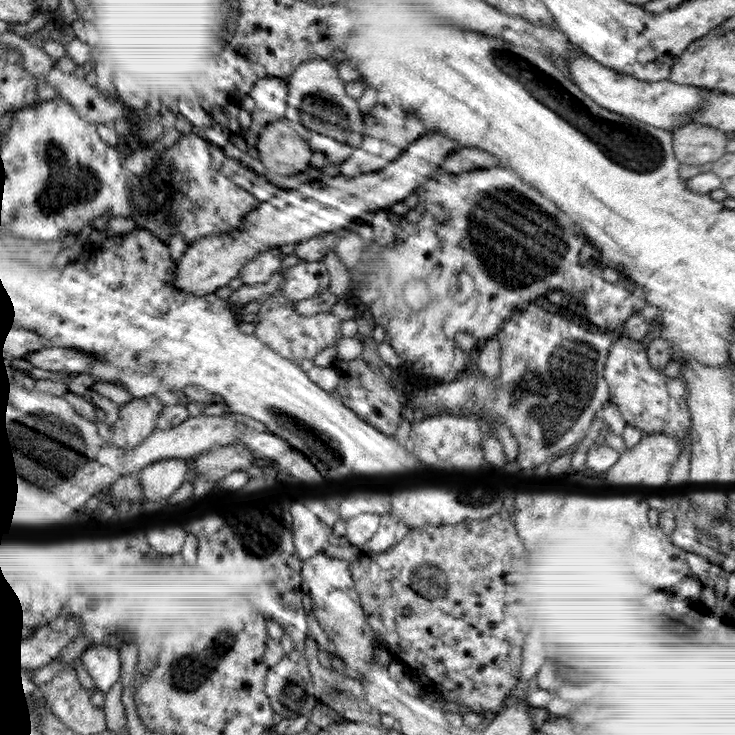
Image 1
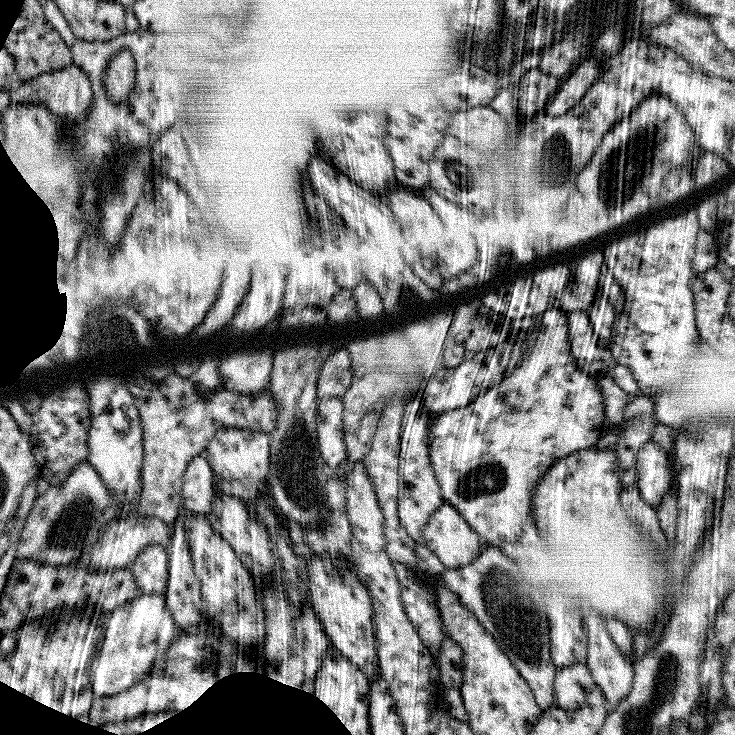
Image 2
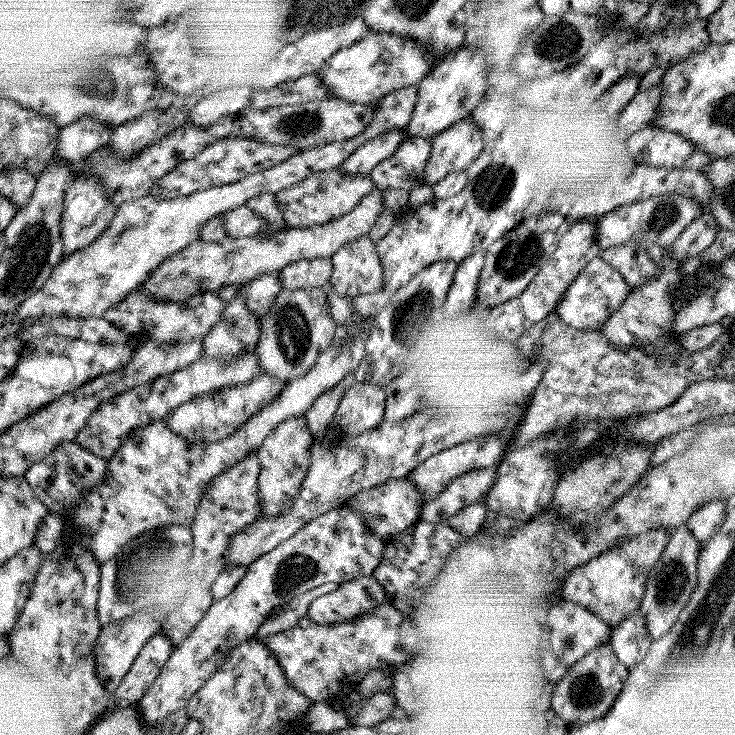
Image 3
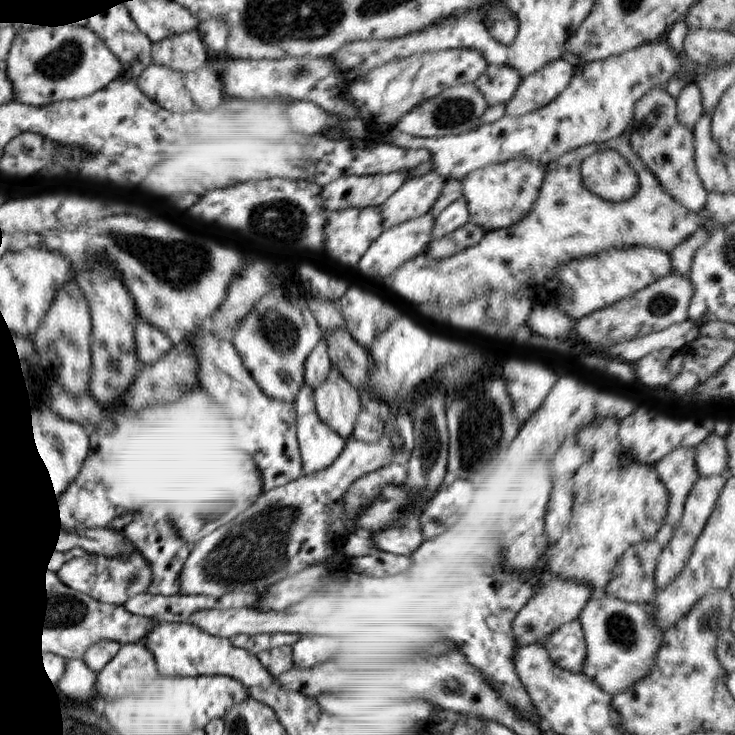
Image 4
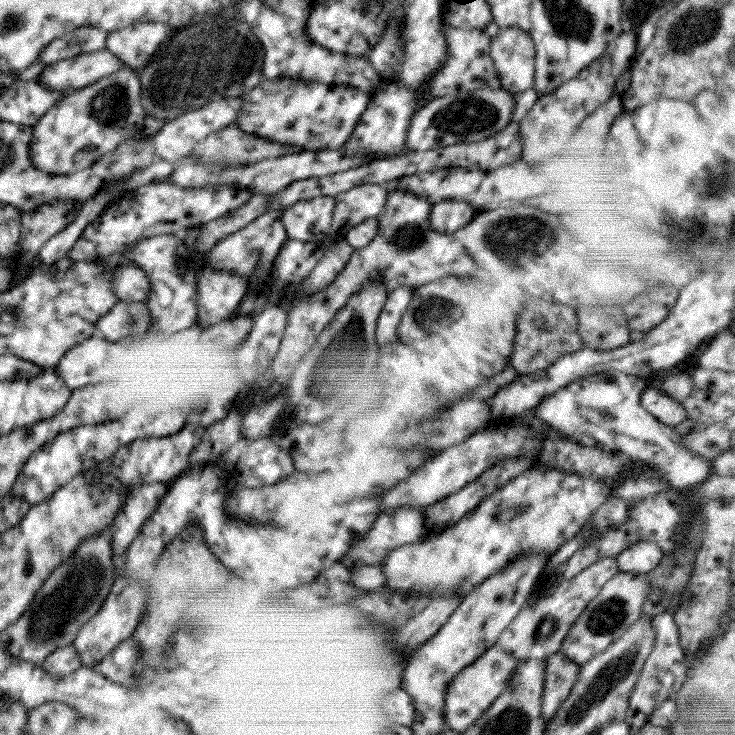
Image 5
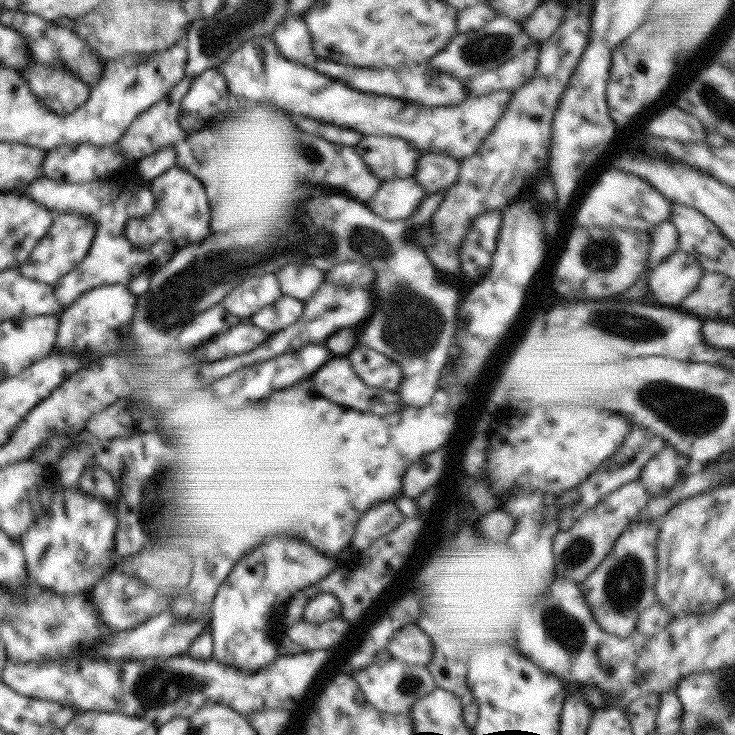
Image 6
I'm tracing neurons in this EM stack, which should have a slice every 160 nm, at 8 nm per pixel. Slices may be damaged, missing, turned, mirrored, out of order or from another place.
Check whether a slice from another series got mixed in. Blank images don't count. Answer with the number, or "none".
1

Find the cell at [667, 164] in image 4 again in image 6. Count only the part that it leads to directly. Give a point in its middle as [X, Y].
[643, 76]

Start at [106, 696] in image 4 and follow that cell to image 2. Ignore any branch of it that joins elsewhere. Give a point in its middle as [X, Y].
[571, 688]

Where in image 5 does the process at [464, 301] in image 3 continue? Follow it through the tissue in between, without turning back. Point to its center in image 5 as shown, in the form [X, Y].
[398, 301]

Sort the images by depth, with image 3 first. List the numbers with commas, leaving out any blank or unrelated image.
3, 5, 2, 6, 4

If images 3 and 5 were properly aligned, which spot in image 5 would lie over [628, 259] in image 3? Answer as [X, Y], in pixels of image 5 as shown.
[588, 312]

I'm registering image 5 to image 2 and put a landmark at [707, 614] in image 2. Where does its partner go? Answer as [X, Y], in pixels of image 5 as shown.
[176, 730]

